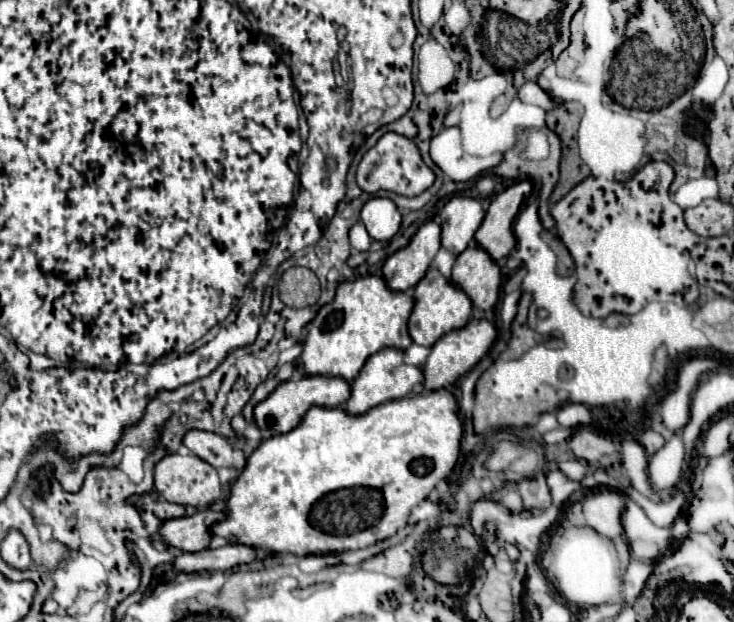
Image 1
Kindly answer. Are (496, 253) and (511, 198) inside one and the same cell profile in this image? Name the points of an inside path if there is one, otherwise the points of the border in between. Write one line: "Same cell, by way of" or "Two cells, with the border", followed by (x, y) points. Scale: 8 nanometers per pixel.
Same cell, by way of (505, 237)

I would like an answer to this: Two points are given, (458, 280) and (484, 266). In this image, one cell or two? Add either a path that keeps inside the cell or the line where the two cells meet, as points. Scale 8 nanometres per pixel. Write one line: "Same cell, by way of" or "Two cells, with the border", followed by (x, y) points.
Same cell, by way of (471, 276)

